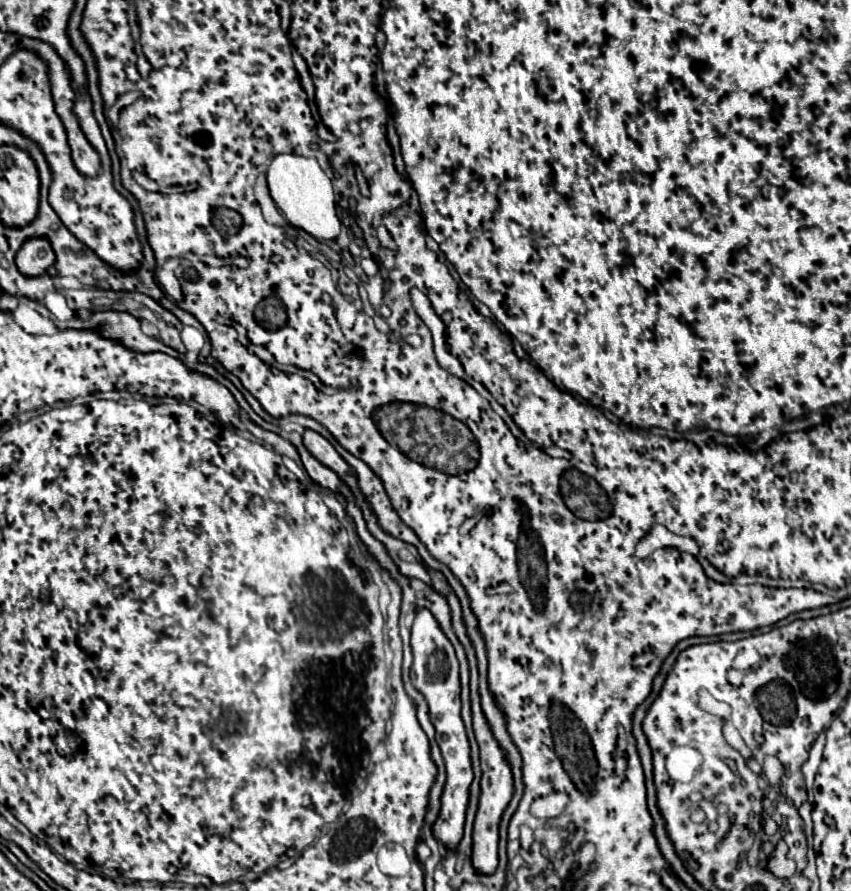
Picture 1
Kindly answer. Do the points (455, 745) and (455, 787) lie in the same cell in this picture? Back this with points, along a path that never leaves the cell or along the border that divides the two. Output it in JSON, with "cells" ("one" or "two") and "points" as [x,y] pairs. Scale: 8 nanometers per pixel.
{"cells":"one","points":[[453,765]]}

